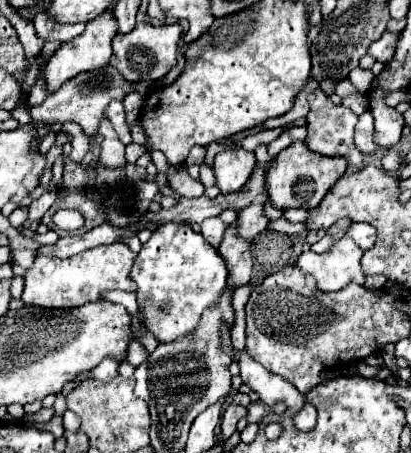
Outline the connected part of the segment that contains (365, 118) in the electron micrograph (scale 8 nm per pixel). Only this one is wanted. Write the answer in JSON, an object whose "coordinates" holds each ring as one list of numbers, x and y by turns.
{"coordinates":[[369,111,359,115,359,123,355,127,355,145,365,157,375,155,379,149,379,145,373,141,373,115]]}

